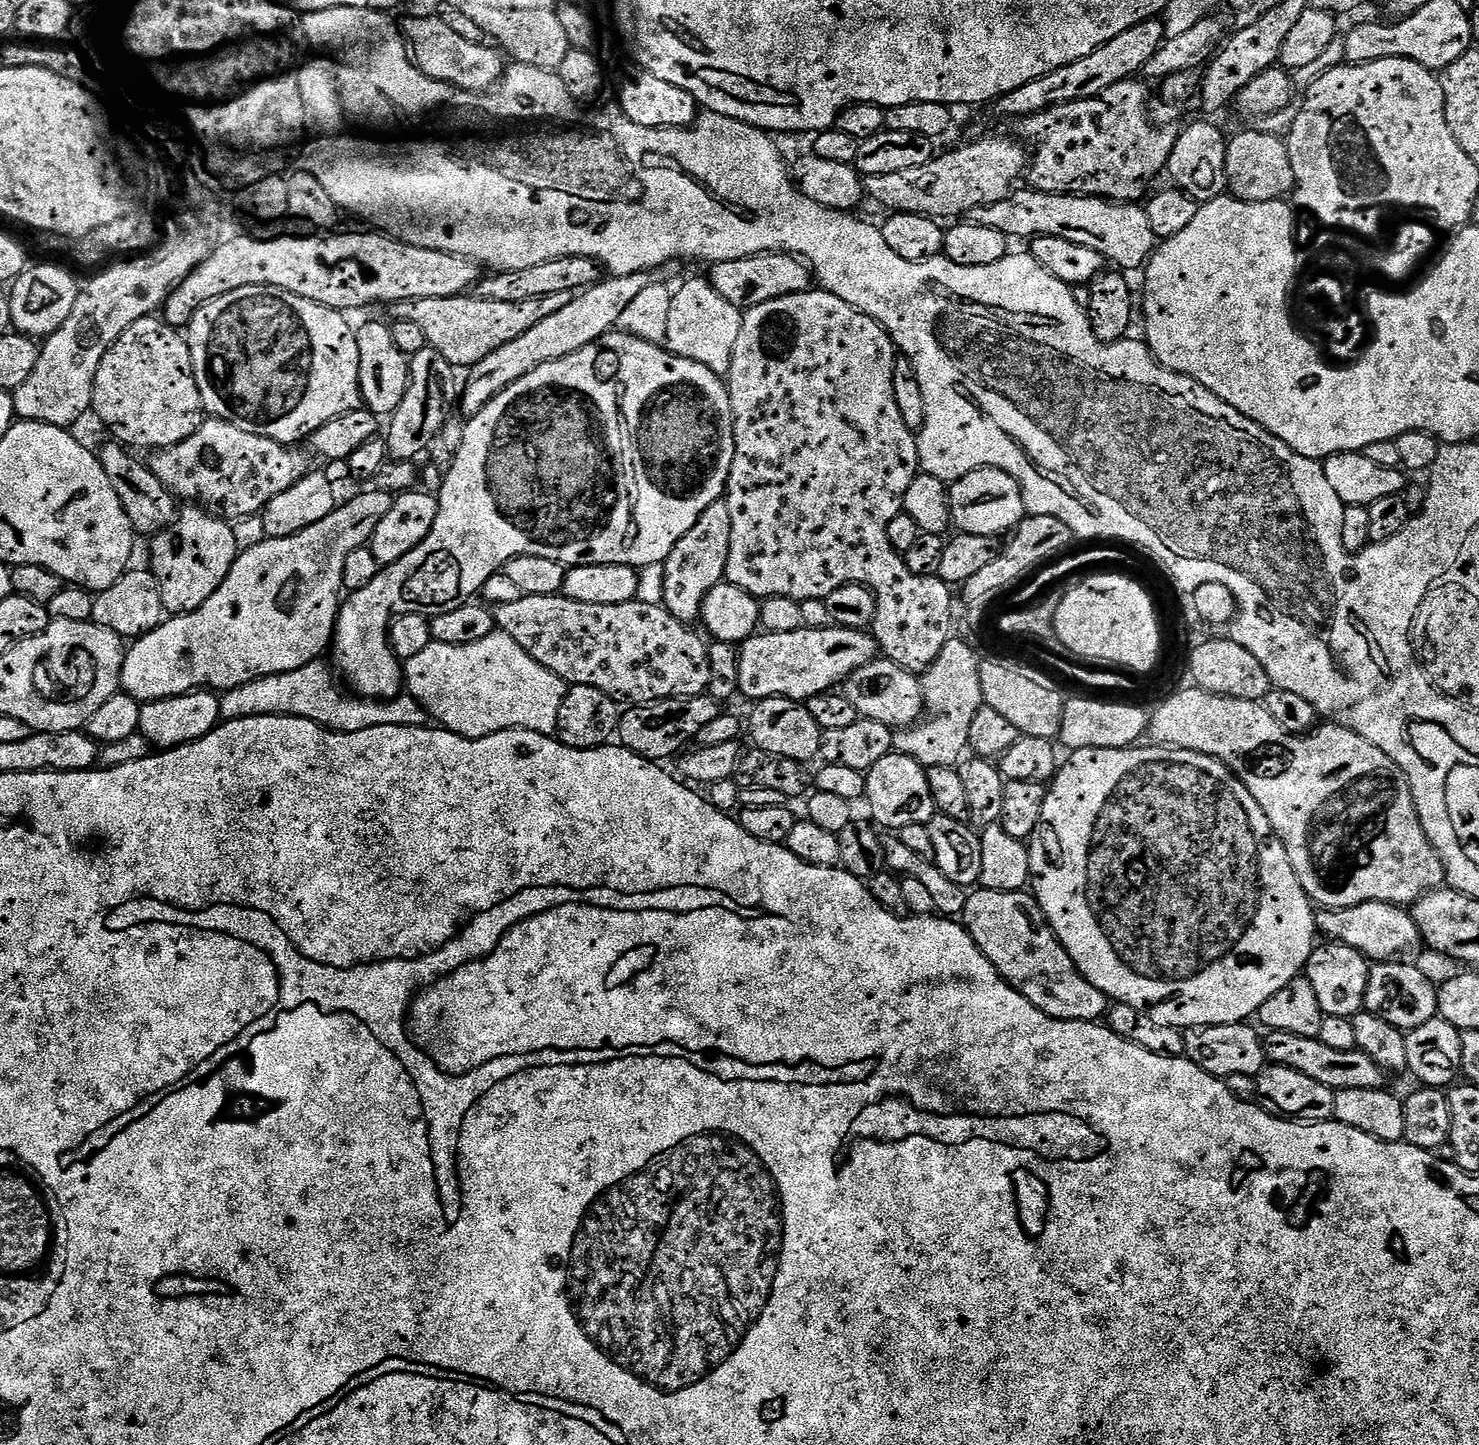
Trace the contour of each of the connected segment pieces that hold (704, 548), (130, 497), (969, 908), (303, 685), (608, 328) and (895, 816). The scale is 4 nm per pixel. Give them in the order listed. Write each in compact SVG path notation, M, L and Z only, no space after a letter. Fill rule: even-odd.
M727 499L713 502L686 530L684 537L674 546L674 550L664 561L666 586L664 587L664 607L674 618L684 624L695 625L701 619L704 600L726 577L726 562L730 558L730 510ZM696 620L696 621L695 621Z
M108 442L104 449L99 449L98 455L102 462L102 470L106 470L106 478L110 478L110 486L114 486L130 518L133 532L141 537L151 538L169 528L176 521L177 497L173 496L166 486L162 486L162 482L158 482L158 478L148 469L143 459L135 460L132 457L135 455L119 442Z
M977 887L968 892L962 923L970 934L970 938L974 938L978 950L982 950L982 954L986 954L986 958L994 966L994 970L998 970L1001 978L1011 988L1018 990L1018 994L1022 994L1022 998L1026 998L1026 1002L1030 1002L1035 1008L1042 1010L1042 1014L1055 1020L1077 1020L1087 1024L1103 1021L1107 1017L1110 1007L1108 996L1102 994L1102 990L1098 990L1098 986L1090 986L1090 982L1086 982L1086 978L1080 973L1078 966L1074 966L1070 954L1066 954L1060 939L1056 936L1050 938L1050 934L1034 934L1034 926L1036 928L1042 926L1043 916L1035 896L1027 891L999 892Z
M323 659L315 660L298 670L290 670L273 676L263 676L254 682L246 682L246 686L231 688L229 692L220 696L221 721L254 718L255 716L297 716L298 718L306 718L315 724L321 724L330 732L357 732L358 730L370 730L374 726L422 728L429 723L430 717L427 710L413 696L401 694L394 700L366 700L355 694L349 694L338 683L333 669L329 665L328 669L324 663Z
M648 272L605 279L579 293L571 304L562 306L562 310L550 314L550 318L538 322L538 326L522 334L522 338L508 342L506 346L502 346L502 350L496 350L494 354L487 356L481 364L471 369L472 381L465 388L463 385L462 404L464 400L465 417L473 418L479 415L497 395L505 392L526 374L538 370L538 366L566 358L608 335L617 327L619 318L630 306L630 302L633 302L634 298L649 286L649 283Z
M893 751L886 754L886 758L874 762L864 781L866 805L868 804L869 810L872 811L871 819L881 829L899 830L902 826L922 826L929 824L938 815L934 794L930 794L928 769L914 762L914 758L906 758L906 754Z

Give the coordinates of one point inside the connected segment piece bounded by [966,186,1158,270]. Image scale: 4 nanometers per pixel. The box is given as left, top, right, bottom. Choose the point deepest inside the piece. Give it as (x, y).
(1122, 233)

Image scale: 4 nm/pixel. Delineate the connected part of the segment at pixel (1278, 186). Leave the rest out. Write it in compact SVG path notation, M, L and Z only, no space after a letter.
M1240 132L1228 141L1226 150L1226 174L1228 192L1246 202L1270 202L1283 200L1296 184L1292 169L1292 154L1287 143L1271 132Z

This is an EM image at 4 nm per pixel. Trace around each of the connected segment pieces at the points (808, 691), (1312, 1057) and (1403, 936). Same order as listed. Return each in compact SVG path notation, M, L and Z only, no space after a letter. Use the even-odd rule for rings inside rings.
M835 626L827 628L802 627L790 634L764 632L745 640L743 644L739 645L738 651L740 653L740 661L738 662L739 695L745 696L748 702L765 700L775 696L807 702L811 696L817 696L843 685L848 676L854 674L854 670L862 670L862 666L866 666L878 656L876 639L872 637L871 631Z
M1268 1032L1263 1037L1264 1055L1268 1064L1290 1066L1290 1070L1298 1070L1298 1074L1306 1074L1322 1082L1322 1086L1330 1086L1335 1093L1342 1090L1374 1090L1385 1087L1386 1073L1383 1068L1362 1054L1359 1048L1354 1050L1334 1050L1323 1044L1319 1038L1302 1038L1302 1034L1286 1034L1285 1032Z
M1362 902L1353 908L1320 910L1316 912L1316 927L1324 932L1329 941L1354 946L1369 961L1381 964L1413 963L1422 949L1420 931L1414 922L1411 911L1399 904L1386 902Z

